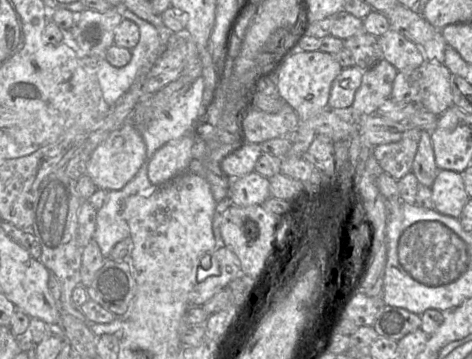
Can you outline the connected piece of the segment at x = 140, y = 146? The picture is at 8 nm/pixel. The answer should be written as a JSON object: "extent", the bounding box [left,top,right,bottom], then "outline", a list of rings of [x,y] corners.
{"extent":[86,122,146,191],"outline":[[[126,122],[109,136],[91,153],[86,174],[97,189],[107,191],[123,188],[139,171],[146,160],[146,145],[135,125]]]}

